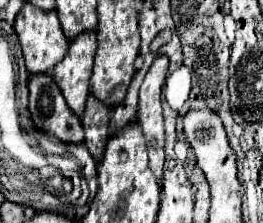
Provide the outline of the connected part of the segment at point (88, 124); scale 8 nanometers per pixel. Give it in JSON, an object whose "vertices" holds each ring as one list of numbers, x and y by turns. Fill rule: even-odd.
{"vertices":[[90,94,86,100,82,126,86,132,86,148,96,160,100,160,104,154,106,140,110,138,110,108,104,102,100,102,94,94]]}

